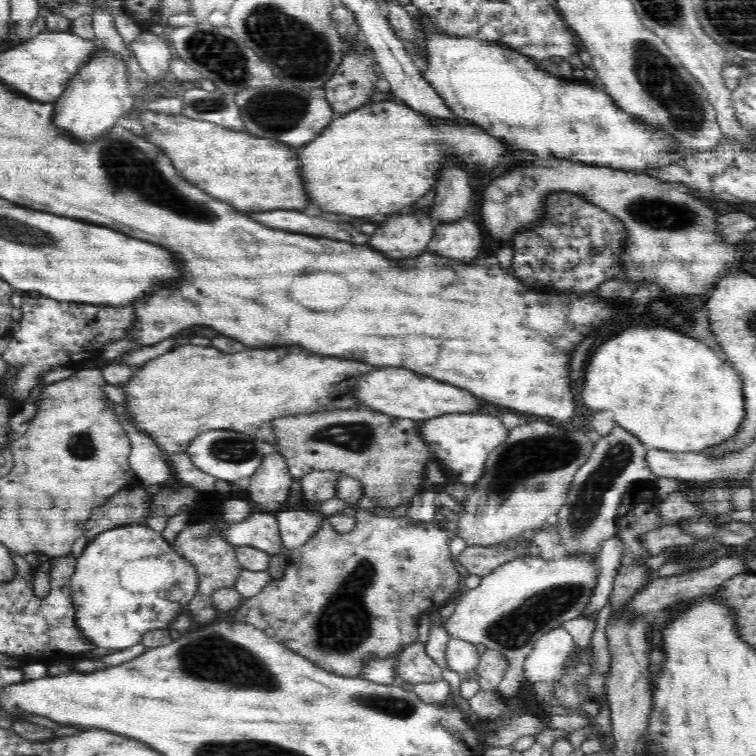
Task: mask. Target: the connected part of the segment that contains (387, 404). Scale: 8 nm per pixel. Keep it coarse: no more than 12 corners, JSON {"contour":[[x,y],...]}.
{"contour":[[406,368],[374,370],[357,386],[365,408],[419,423],[478,414],[462,387]]}

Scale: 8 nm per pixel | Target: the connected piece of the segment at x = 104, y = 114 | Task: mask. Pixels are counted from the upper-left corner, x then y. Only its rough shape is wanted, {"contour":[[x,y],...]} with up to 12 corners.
{"contour":[[100,46],[71,76],[54,118],[96,140],[137,99],[121,54]]}

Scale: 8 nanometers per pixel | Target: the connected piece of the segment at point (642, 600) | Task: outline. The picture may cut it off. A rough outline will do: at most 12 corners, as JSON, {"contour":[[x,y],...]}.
{"contour":[[718,557],[709,568],[658,578],[629,601],[634,616],[652,616],[717,590],[748,572]]}

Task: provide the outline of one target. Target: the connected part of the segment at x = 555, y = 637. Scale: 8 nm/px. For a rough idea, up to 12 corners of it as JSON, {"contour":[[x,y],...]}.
{"contour":[[562,626],[544,633],[523,664],[528,682],[554,682],[576,643]]}

